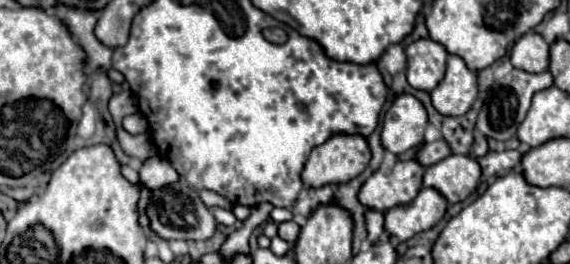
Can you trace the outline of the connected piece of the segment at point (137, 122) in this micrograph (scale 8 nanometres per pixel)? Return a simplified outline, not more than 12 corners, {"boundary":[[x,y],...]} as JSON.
{"boundary":[[139,113],[123,121],[131,135],[147,131],[147,121]]}

